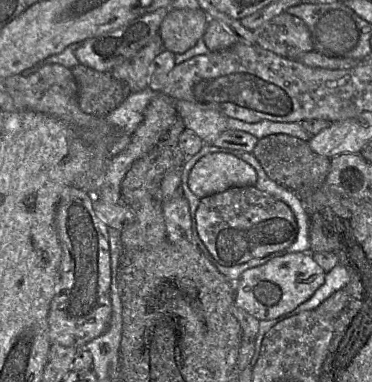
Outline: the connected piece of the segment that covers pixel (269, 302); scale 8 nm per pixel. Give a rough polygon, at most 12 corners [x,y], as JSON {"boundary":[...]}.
{"boundary":[[309,252],[247,269],[234,304],[258,320],[307,301],[325,271]]}

